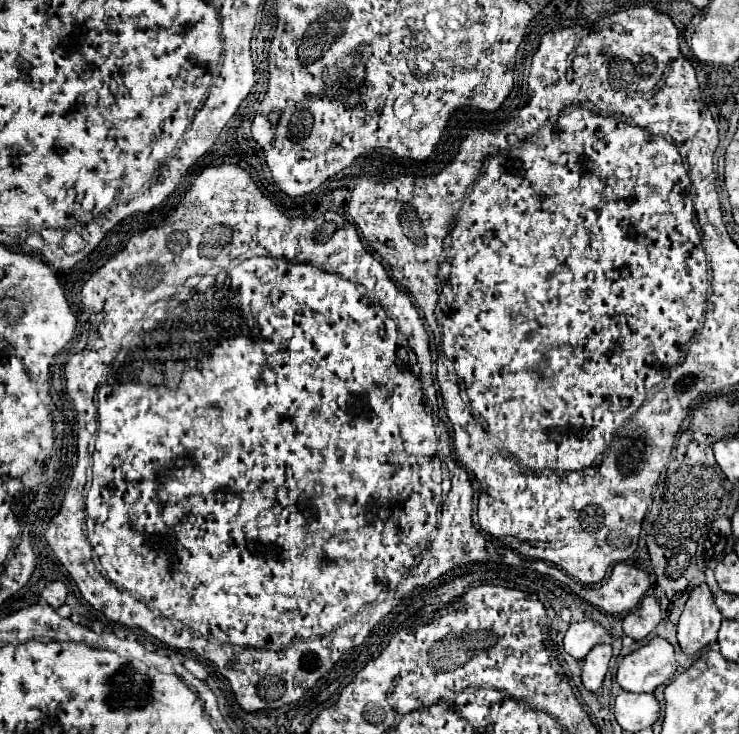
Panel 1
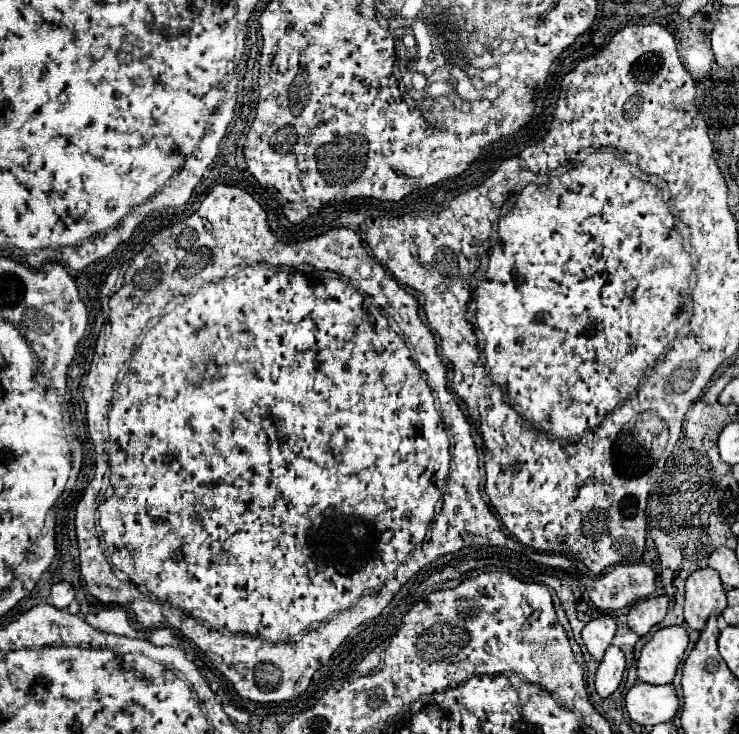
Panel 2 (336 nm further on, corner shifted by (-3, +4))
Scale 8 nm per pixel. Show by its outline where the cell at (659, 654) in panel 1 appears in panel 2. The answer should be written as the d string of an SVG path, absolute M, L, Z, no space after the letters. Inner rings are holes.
M683 626L657 630L637 660L637 678L647 684L669 684L685 656L689 638Z

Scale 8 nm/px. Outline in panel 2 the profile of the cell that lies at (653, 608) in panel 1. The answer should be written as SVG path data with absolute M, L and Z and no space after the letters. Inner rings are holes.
M651 596L639 600L627 612L627 624L637 636L645 636L667 614L667 596Z

